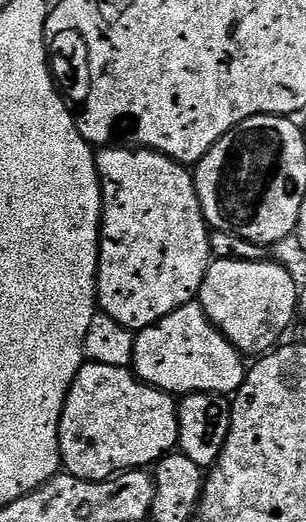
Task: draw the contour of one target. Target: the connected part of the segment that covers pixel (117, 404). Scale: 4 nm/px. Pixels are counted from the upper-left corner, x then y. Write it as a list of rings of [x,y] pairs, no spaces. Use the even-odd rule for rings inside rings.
[[[87,362],[73,378],[59,423],[59,449],[66,475],[109,480],[121,472],[154,465],[174,453],[178,443],[176,397],[140,382],[131,368]]]

